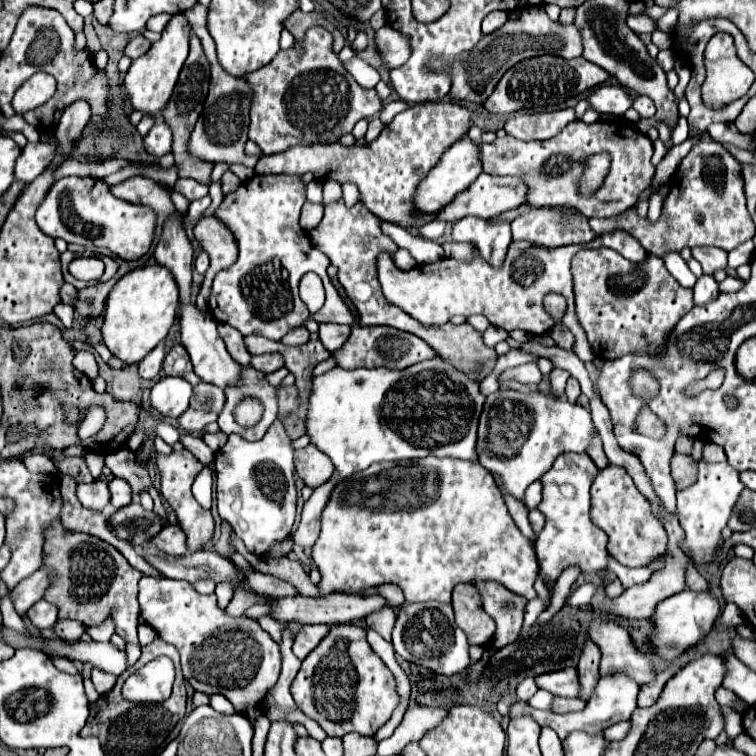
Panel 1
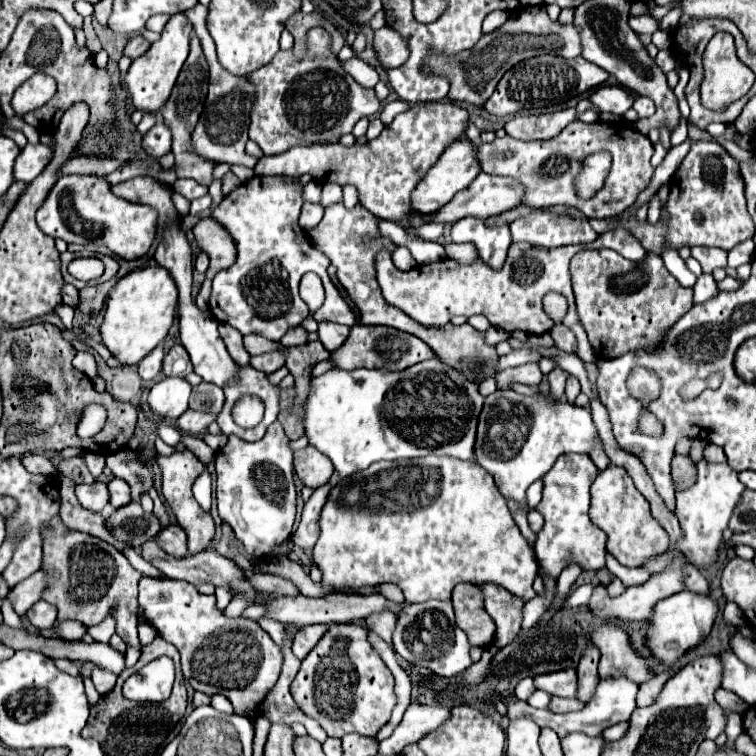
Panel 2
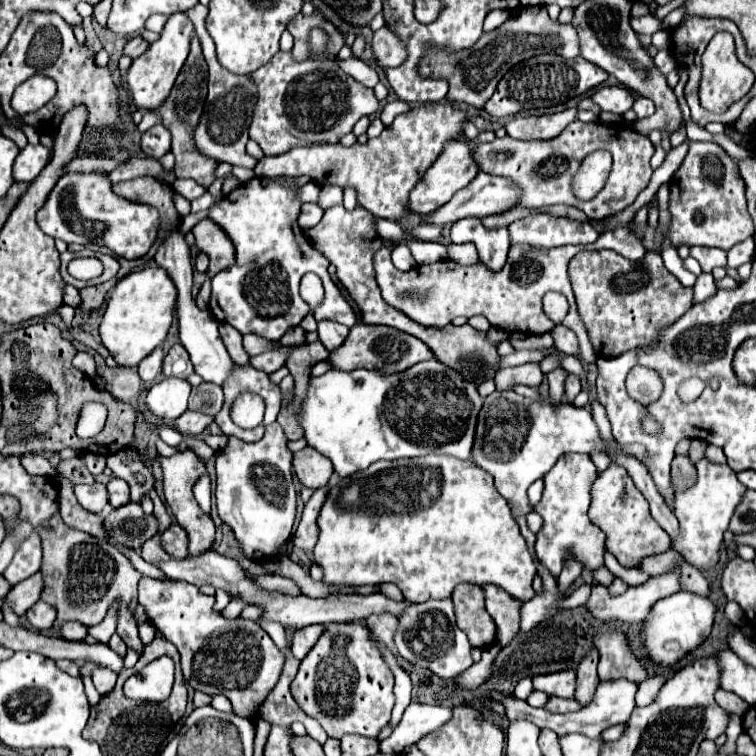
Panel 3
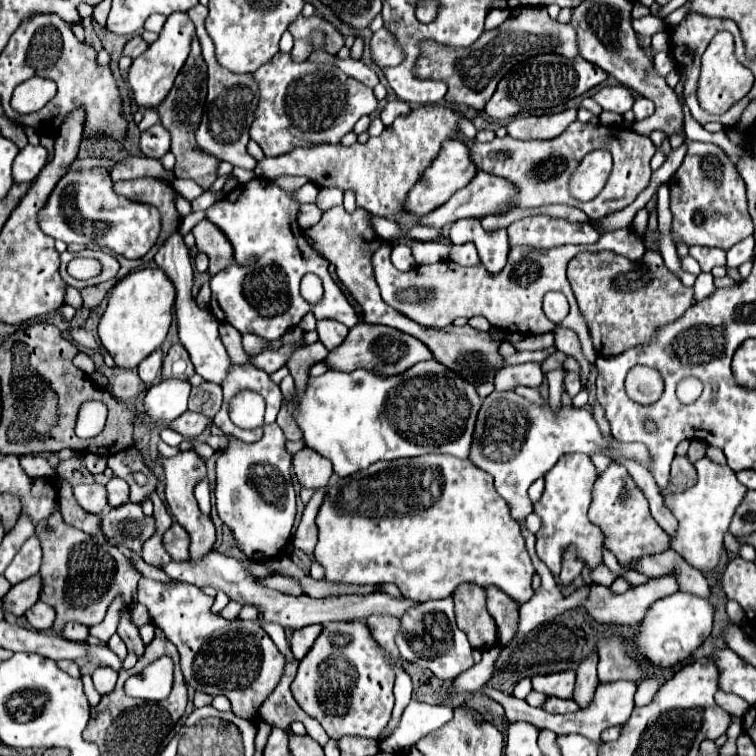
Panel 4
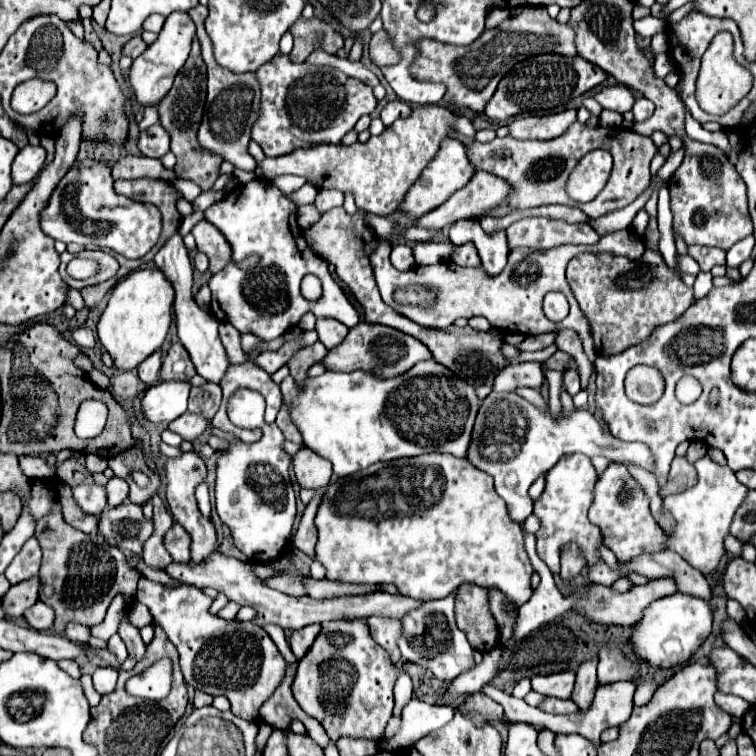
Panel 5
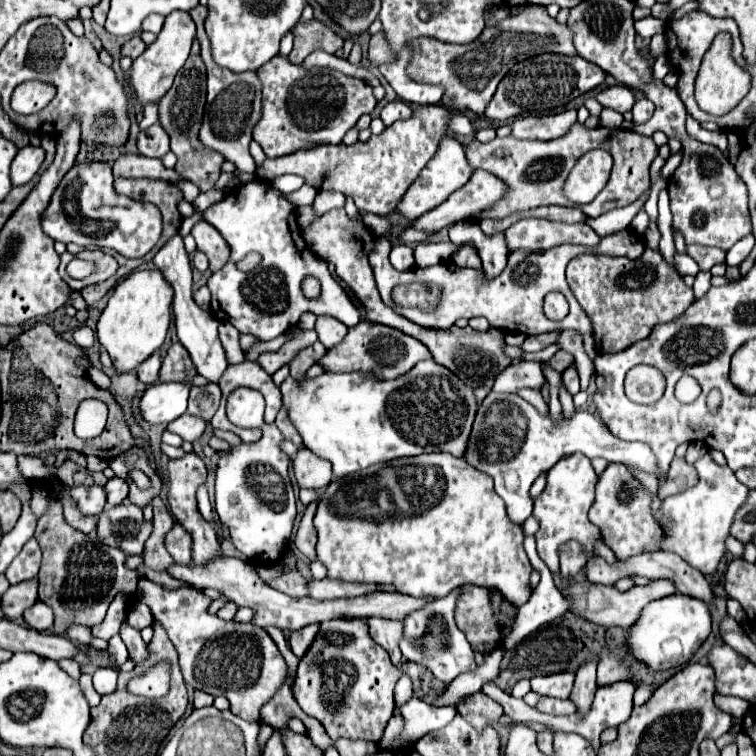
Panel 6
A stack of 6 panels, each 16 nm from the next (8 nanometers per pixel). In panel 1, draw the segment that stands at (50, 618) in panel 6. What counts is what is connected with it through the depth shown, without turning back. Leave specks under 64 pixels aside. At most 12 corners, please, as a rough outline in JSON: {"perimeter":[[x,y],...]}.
{"perimeter":[[38,600],[26,616],[40,628],[52,628],[58,620],[54,604]]}

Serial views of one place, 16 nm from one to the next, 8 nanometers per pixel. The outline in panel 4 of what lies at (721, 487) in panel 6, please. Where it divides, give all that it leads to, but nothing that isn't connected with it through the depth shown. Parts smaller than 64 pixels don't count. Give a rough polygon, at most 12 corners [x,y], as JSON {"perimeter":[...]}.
{"perimeter":[[706,456],[696,486],[664,500],[668,548],[710,572],[748,488]]}

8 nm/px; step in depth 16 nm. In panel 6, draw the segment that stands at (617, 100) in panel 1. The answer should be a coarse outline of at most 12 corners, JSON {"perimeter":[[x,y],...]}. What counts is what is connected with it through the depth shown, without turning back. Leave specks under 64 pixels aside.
{"perimeter":[[628,86],[602,90],[596,100],[620,114],[632,110]]}

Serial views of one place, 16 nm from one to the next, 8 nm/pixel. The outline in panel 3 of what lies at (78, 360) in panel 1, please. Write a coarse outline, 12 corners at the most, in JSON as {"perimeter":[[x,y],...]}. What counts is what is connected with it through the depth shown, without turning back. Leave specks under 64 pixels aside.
{"perimeter":[[78,352],[72,364],[90,378],[97,373],[94,359]]}

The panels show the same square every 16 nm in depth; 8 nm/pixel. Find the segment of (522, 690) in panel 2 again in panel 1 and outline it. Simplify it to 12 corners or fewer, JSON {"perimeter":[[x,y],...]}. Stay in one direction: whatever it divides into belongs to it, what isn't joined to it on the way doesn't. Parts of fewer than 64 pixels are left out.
{"perimeter":[[524,678],[516,688],[518,700],[528,700],[538,688],[534,678]]}

